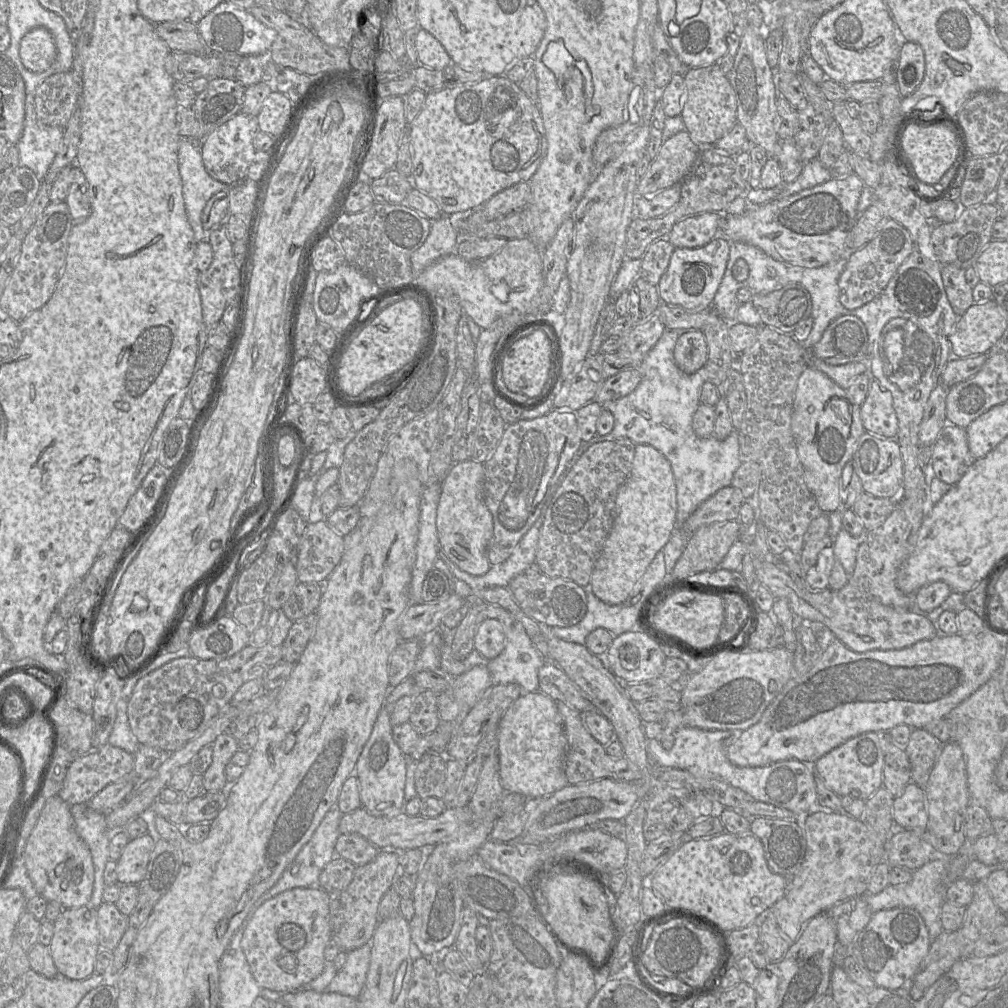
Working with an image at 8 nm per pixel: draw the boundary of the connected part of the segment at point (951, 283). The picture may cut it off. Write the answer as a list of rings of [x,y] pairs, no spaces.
[[[953,264],[942,265],[941,276],[947,298],[953,311],[962,316],[974,304],[973,287],[965,278],[965,269]]]

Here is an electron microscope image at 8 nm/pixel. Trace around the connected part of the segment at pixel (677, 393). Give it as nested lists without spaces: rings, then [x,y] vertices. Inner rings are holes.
[[[666,329],[664,331],[638,367],[641,381],[636,389],[620,399],[603,405],[614,416],[613,430],[605,436],[595,435],[591,440],[583,441],[555,484],[556,493],[579,458],[596,443],[629,438],[635,444],[651,445],[670,462],[676,484],[676,528],[678,528],[680,543],[678,547],[674,547],[675,564],[690,537],[680,529],[680,526],[702,502],[719,489],[731,485],[733,474],[742,463],[738,434],[735,429],[721,441],[713,436],[699,438],[693,431],[692,417],[700,404],[699,392],[704,377],[701,368],[697,372],[687,374],[675,363],[674,347],[678,337],[684,331],[687,330]]]

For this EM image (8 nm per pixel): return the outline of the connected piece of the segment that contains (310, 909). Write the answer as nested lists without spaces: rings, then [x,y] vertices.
[[[295,887],[262,902],[243,925],[241,948],[253,977],[261,988],[272,991],[297,991],[315,979],[324,969],[324,950],[331,940],[330,893],[321,887]]]

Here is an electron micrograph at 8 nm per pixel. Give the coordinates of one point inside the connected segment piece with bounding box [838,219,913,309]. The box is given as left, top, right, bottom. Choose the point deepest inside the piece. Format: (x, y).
(868, 270)

